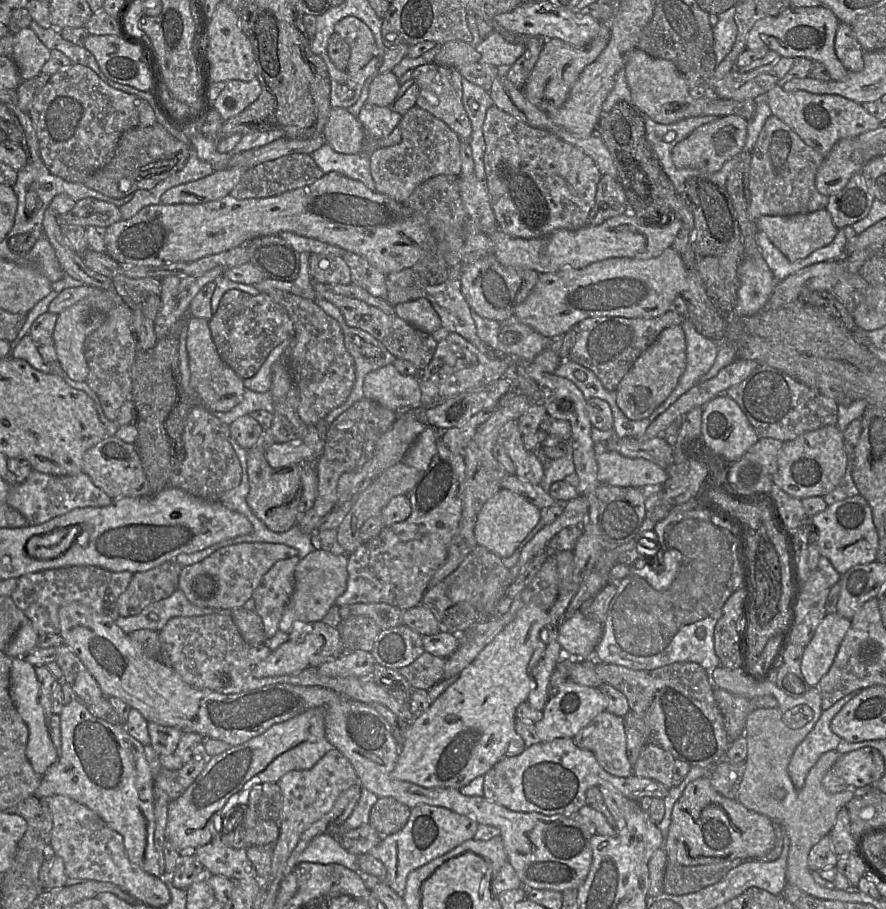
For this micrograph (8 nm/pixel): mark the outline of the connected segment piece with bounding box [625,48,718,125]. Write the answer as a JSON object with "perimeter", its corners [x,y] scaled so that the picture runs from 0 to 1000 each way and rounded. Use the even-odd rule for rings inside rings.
{"perimeter":[[[718,53],[709,62],[705,80],[712,100],[713,116],[725,125],[745,136],[760,136],[765,133],[790,128],[792,121],[810,108],[806,100],[793,108],[782,108],[774,87],[756,66],[738,64]]]}

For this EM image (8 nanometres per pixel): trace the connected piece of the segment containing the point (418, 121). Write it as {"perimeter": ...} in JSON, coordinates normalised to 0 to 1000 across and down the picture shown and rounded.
{"perimeter":[[[468,116],[455,127],[448,139],[453,144],[453,155],[444,161],[426,163],[418,169],[418,189],[426,211],[455,223],[470,206],[488,195],[494,193],[520,193],[520,153],[499,132]]]}

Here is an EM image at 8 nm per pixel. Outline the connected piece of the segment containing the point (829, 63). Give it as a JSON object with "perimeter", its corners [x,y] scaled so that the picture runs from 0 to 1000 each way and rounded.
{"perimeter":[[[931,7],[889,8],[877,18],[856,22],[845,34],[842,53],[847,55],[869,54],[883,63],[909,63],[928,69],[935,77],[938,88],[953,88],[958,78],[946,65],[942,57],[942,43],[948,23]]]}

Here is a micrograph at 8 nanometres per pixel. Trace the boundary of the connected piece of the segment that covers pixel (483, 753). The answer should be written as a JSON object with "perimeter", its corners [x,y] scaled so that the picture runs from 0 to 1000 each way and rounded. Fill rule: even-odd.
{"perimeter":[[[598,663],[540,719],[517,747],[508,754],[474,788],[462,798],[458,812],[450,822],[450,832],[442,855],[480,867],[519,868],[534,857],[546,854],[571,832],[573,821],[591,821],[581,804],[582,779],[596,768],[598,746],[596,729],[607,711],[608,699],[617,685],[620,672]]]}

